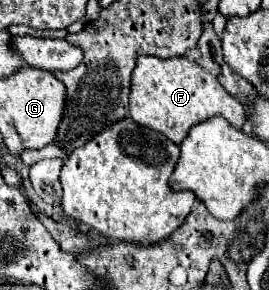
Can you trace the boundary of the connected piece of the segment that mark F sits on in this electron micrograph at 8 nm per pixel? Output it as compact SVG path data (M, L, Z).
M140 55L132 71L132 91L130 91L130 117L154 131L164 133L174 143L180 143L192 125L206 121L208 117L220 115L230 121L232 127L240 129L246 121L244 107L234 99L208 71L188 57L160 59L154 55Z

